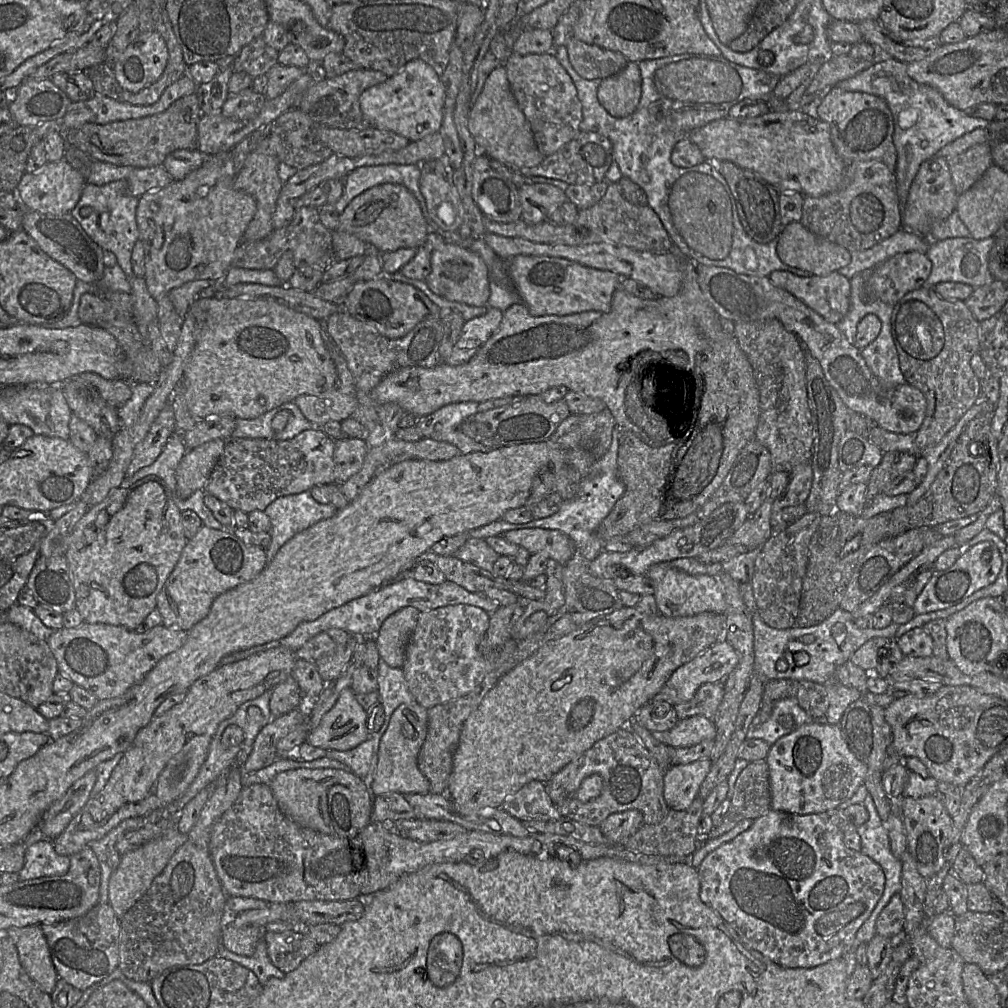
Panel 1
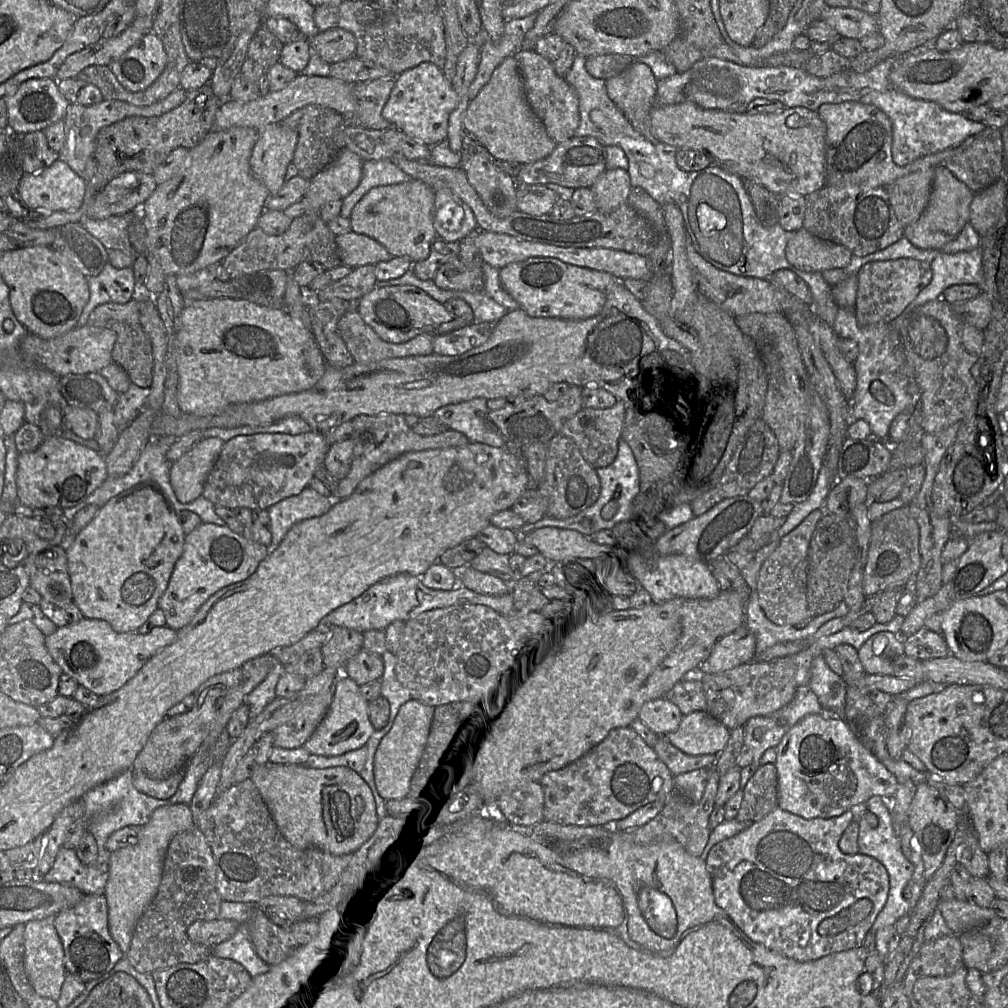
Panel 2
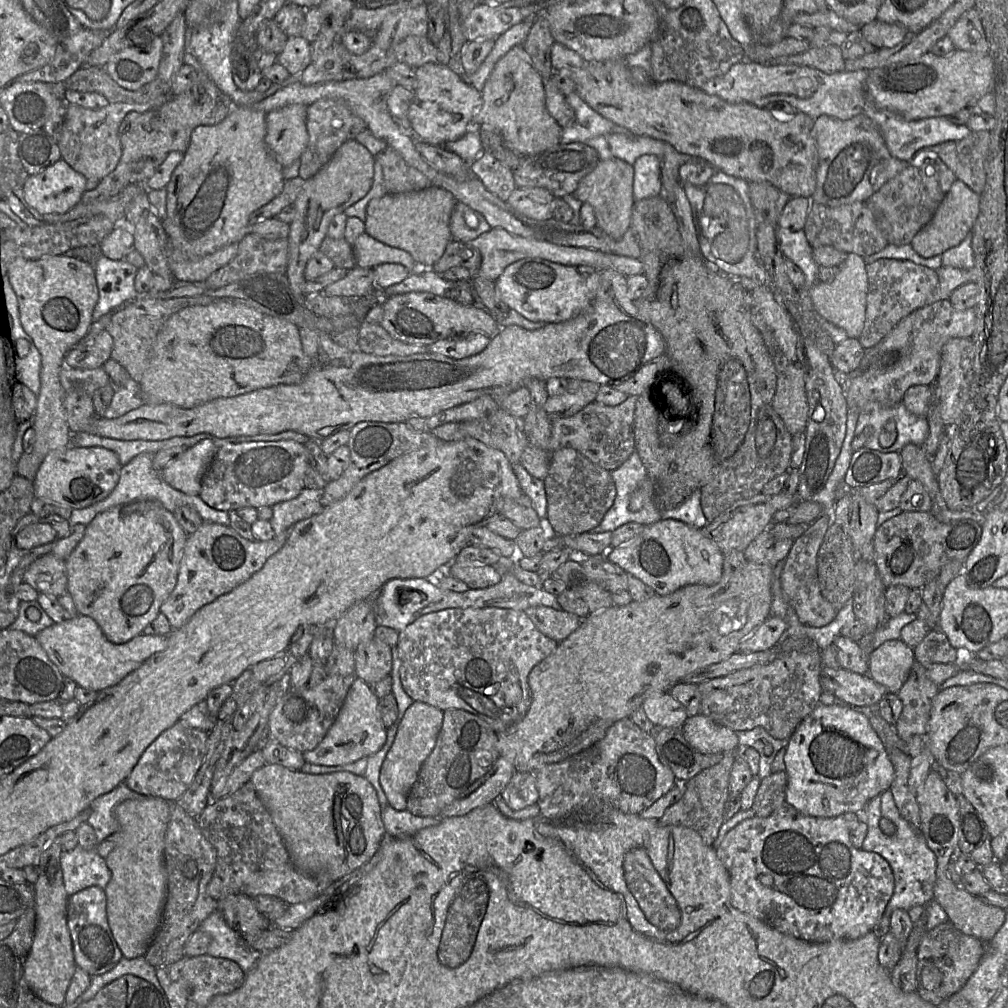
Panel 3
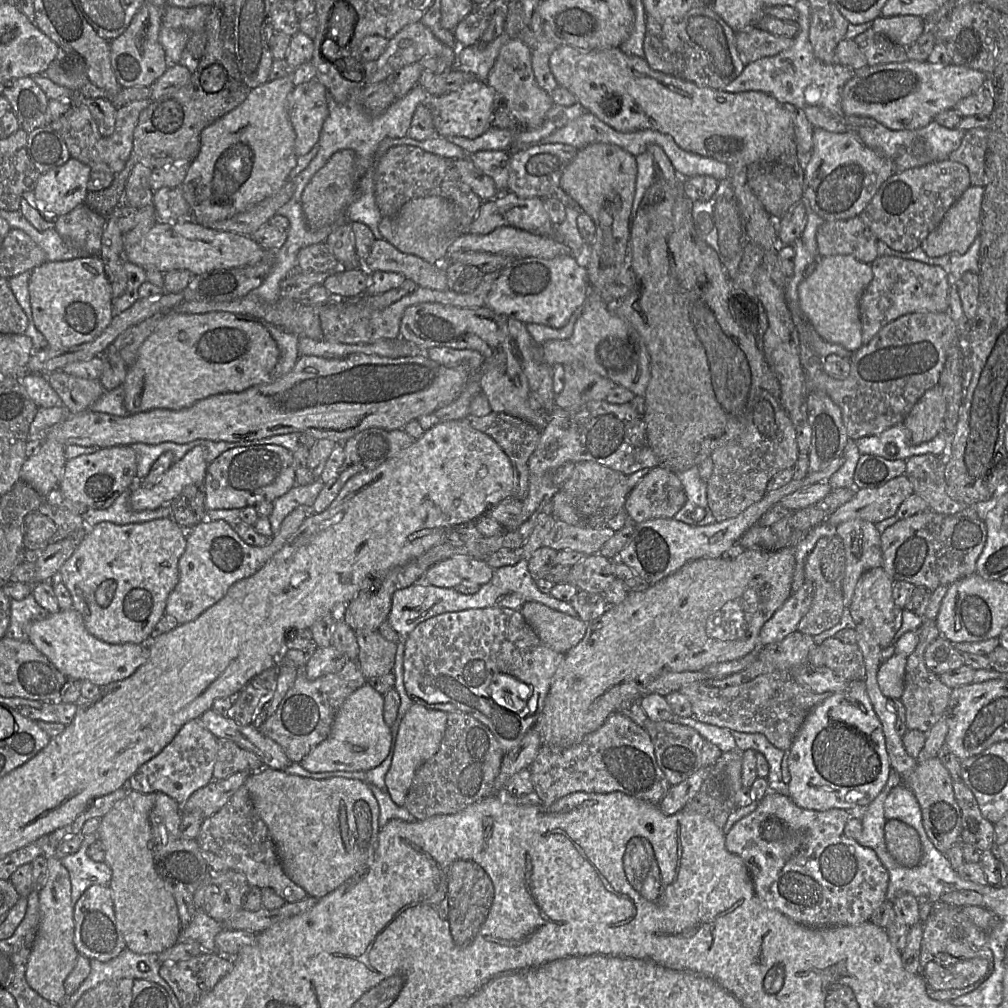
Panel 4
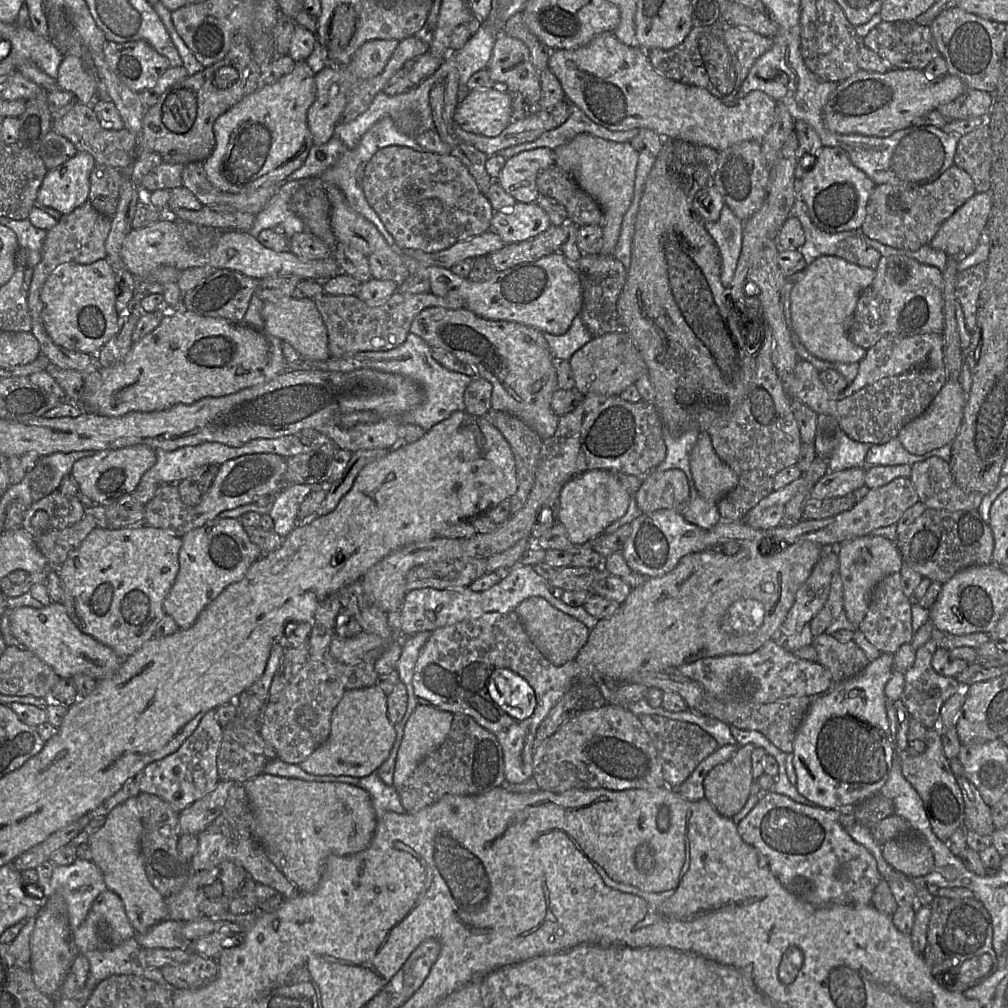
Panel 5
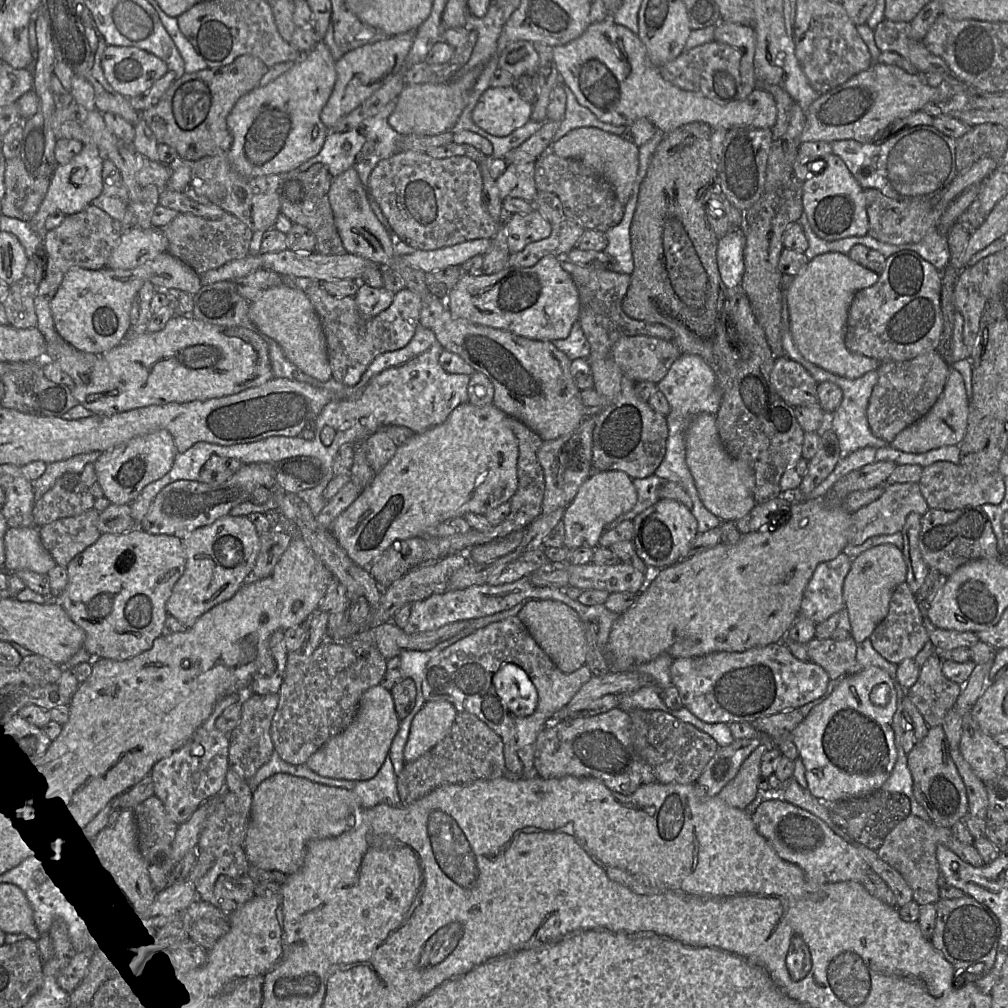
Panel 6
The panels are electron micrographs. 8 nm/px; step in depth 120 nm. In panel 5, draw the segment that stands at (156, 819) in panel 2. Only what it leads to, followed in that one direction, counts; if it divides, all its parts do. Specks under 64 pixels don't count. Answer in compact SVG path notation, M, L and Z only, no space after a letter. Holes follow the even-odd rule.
M131 797L114 807L102 827L90 833L88 843L92 862L102 871L107 889L121 898L126 915L136 933L145 933L163 920L167 920L165 898L150 882L142 857L140 838L142 820L138 797Z

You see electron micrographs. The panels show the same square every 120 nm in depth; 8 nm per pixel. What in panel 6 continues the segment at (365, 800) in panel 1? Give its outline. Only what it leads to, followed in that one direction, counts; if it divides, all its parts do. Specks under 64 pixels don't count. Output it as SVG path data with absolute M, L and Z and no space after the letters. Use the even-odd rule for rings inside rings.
M275 774L264 780L252 793L250 821L245 839L248 862L259 869L293 874L302 867L306 846L310 841L335 838L347 832L355 826L362 810L359 797L350 789L323 785L289 774Z

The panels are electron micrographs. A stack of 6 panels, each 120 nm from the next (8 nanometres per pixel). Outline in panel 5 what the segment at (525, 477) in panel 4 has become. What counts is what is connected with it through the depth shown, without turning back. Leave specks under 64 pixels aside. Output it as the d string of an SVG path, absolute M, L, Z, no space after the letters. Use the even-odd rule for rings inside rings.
M490 409L485 418L505 437L515 458L518 488L508 499L511 515L514 515L524 506L533 487L543 440L522 420L507 412Z

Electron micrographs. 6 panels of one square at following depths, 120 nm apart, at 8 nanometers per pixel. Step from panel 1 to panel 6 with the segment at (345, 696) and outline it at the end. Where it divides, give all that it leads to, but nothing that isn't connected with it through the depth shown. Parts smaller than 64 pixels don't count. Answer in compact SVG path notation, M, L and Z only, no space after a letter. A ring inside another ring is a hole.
M381 685L366 690L361 696L354 720L339 734L327 741L305 763L322 777L365 781L373 778L389 754L400 725L391 692Z

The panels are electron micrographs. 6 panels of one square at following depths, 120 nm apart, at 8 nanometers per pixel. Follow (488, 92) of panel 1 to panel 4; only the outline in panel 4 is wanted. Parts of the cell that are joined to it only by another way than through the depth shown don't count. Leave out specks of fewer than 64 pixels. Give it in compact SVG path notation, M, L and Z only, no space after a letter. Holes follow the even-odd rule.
M509 39L499 50L485 82L497 94L499 101L510 109L525 129L539 127L553 102L550 94L539 87L532 68L531 49L522 41Z

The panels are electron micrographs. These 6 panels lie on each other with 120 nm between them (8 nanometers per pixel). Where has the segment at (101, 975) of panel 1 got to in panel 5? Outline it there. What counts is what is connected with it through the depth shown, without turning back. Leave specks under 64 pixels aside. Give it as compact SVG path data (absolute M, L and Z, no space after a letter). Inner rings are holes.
M106 890L97 896L85 920L73 931L73 940L79 954L83 954L110 950L135 934L121 898Z

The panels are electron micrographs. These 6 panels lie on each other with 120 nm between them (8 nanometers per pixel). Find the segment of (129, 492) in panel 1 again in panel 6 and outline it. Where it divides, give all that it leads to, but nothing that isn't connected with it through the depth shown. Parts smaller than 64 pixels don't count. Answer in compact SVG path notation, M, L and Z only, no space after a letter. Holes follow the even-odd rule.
M140 528L122 534L101 534L98 540L67 565L67 584L55 600L85 634L83 649L93 659L123 661L151 648L162 634L167 618L166 603L185 568L182 540L170 535L153 535Z

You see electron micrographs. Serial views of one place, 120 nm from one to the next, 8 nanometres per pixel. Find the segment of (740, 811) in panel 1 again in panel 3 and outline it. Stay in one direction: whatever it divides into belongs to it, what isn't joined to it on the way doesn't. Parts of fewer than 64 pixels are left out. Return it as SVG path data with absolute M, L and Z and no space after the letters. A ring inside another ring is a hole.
M786 771L773 772L761 780L751 809L759 817L768 817L786 803Z

